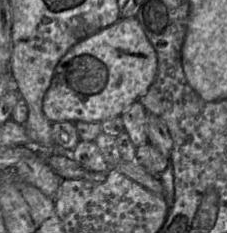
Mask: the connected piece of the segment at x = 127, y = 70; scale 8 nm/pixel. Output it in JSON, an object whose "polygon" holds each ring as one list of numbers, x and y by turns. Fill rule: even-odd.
{"polygon":[[136,17,120,18,112,25,75,44,55,67,51,84,43,99,43,111,51,122,95,122,121,117,122,113,143,96,153,83,158,67,156,51]]}

